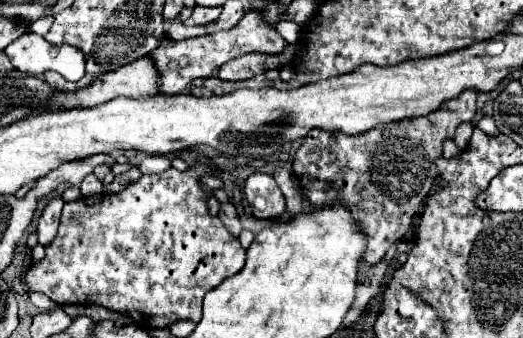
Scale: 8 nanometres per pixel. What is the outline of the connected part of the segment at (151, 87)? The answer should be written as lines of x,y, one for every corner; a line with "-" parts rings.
144,56
128,66
122,66
118,68
116,72
106,72
102,76
96,78
96,82
92,82
88,88
82,88
78,92
58,92
56,96
50,98
52,102
52,108
60,110
60,108
92,108
92,106
98,106
98,104
104,104
108,100
114,100
118,96
126,96
126,98
144,98
144,96
154,96
158,94
158,88
160,88
160,78
158,78
158,70
156,70
156,64
152,62
152,58

